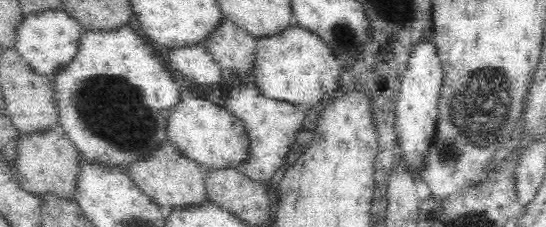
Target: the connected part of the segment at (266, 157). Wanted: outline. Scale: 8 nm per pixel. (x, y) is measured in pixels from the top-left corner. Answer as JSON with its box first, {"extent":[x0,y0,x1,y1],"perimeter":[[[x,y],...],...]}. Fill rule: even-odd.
{"extent":[224,83,305,182],"perimeter":[[[237,83],[232,92],[225,96],[224,104],[226,109],[240,119],[248,139],[247,154],[237,169],[253,181],[268,182],[276,170],[284,165],[289,144],[292,144],[294,135],[302,129],[301,124],[305,115],[302,108],[261,96],[258,86],[251,83]]]}

